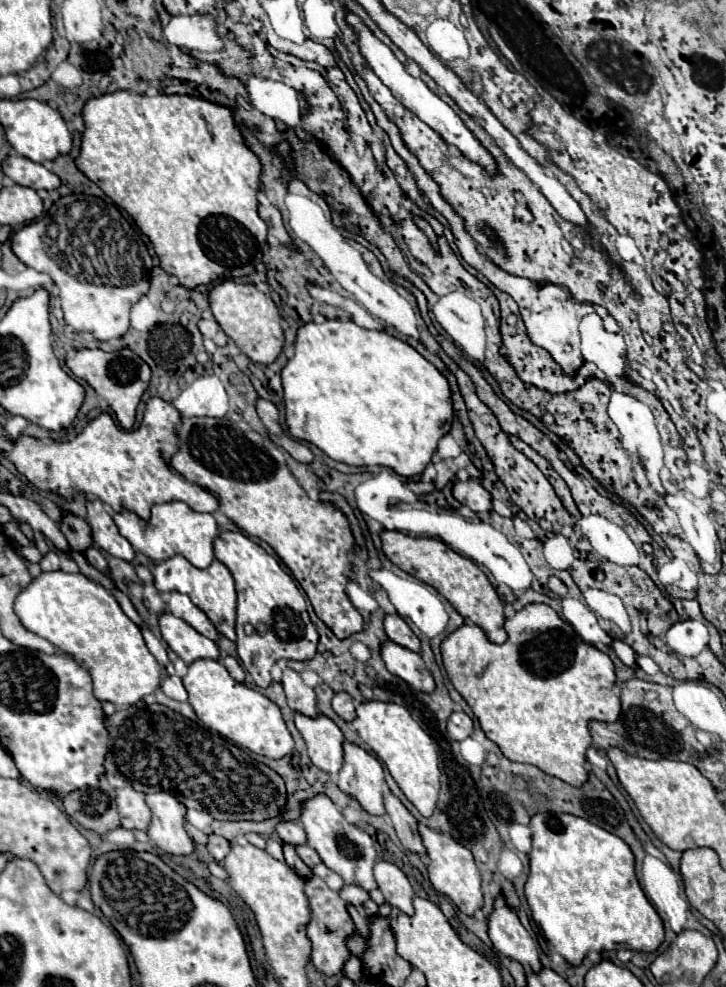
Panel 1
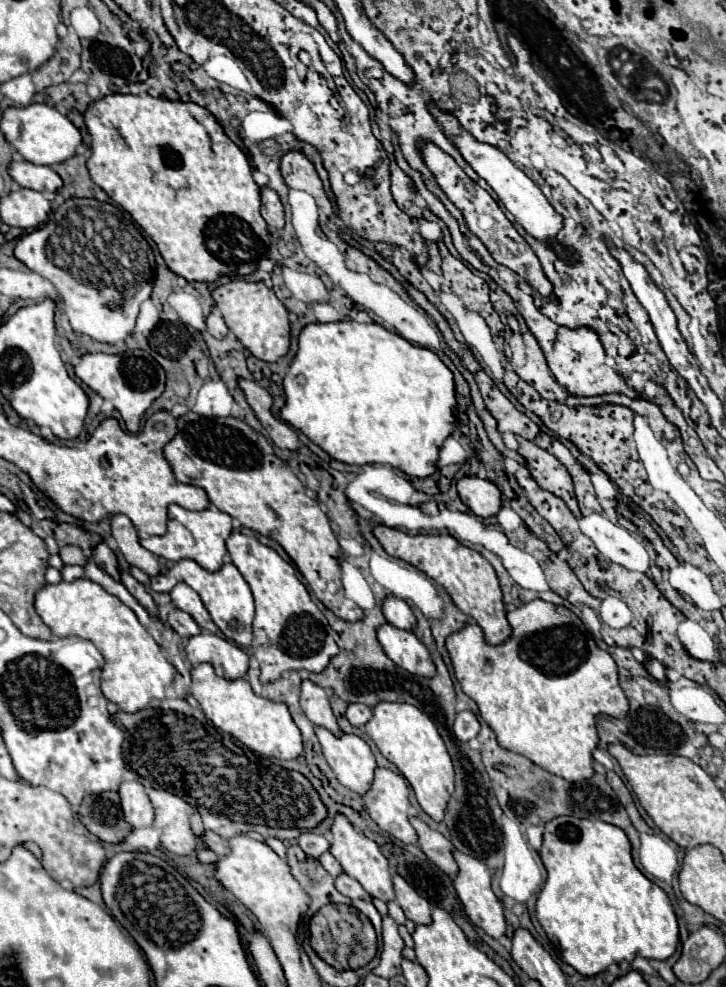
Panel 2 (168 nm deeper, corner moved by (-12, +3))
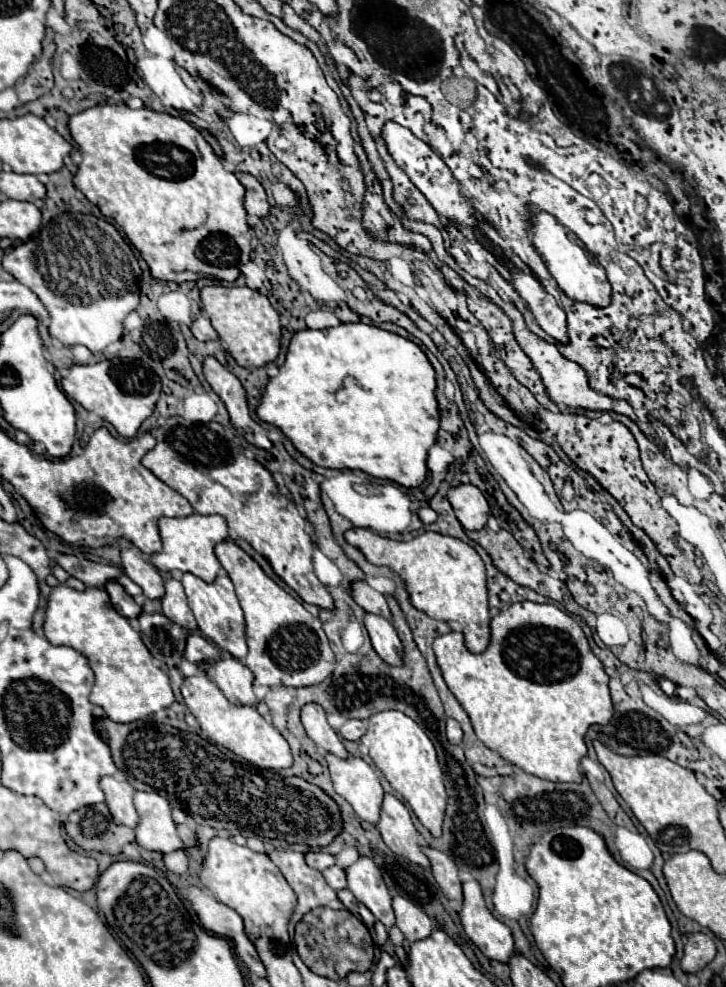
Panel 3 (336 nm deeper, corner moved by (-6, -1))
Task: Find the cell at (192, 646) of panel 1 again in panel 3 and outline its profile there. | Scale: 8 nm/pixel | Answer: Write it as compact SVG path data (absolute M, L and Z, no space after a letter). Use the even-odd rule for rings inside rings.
M222 658L216 664L204 664L210 680L222 690L222 694L236 706L258 706L258 698L252 692L252 672L234 658Z

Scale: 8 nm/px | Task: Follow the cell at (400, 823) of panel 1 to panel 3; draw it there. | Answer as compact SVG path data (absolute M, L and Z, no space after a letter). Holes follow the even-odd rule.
M422 848L422 852L432 862L432 874L434 874L442 894L448 900L462 902L462 882L458 878L458 868L456 868L454 860L450 860L444 852L438 852L432 848Z

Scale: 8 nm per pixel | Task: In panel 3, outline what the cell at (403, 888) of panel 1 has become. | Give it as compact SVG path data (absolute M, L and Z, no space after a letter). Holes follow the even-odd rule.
M394 896L394 914L396 914L396 926L402 930L404 938L412 944L418 940L424 940L432 934L432 920L410 900L402 896Z

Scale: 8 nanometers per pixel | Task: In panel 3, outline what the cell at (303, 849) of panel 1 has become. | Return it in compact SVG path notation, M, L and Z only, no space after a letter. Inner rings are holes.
M332 866L332 868L324 870L322 874L324 874L324 878L326 878L328 886L330 886L330 888L334 888L336 892L346 888L346 870L344 870L344 868L340 868L340 866Z

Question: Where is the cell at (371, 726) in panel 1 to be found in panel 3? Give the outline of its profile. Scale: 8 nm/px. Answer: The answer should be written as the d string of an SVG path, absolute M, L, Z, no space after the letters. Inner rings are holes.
M384 710L368 718L368 730L360 742L368 746L370 758L376 764L376 768L386 776L390 786L410 804L412 812L422 822L422 826L428 828L432 836L442 836L446 790L434 744L424 734L424 730L398 710Z

